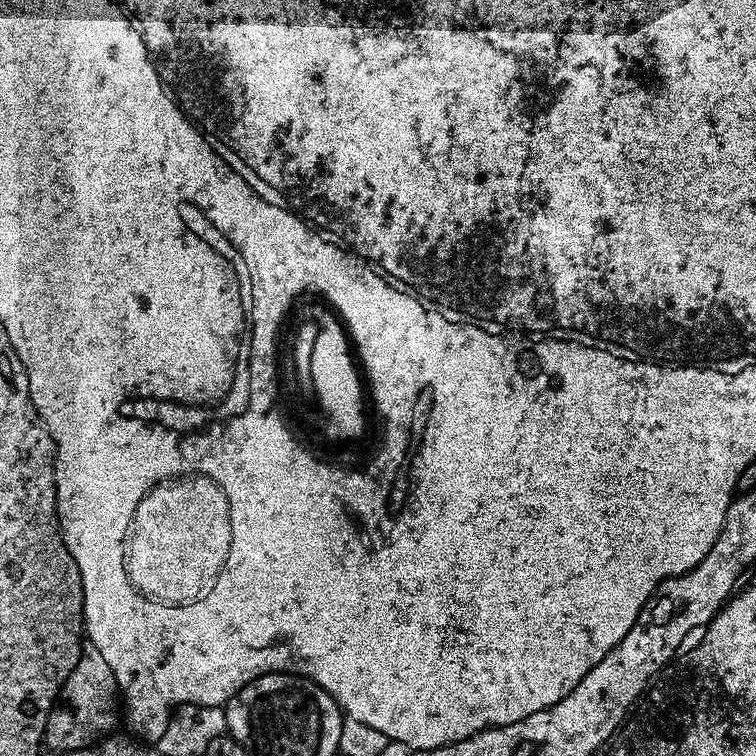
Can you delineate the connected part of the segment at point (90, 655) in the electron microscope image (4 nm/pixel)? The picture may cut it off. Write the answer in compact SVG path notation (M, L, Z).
M91 646L85 647L78 658L78 666L66 678L60 695L48 715L44 731L43 747L52 752L71 754L79 748L87 748L103 741L118 724L118 689L116 679L112 677L110 666L106 666L106 658L98 654Z

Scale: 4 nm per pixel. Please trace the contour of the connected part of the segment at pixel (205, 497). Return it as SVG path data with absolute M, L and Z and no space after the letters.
M178 476L154 485L138 502L124 550L128 581L141 597L161 604L193 604L214 590L230 554L230 502L209 476Z

